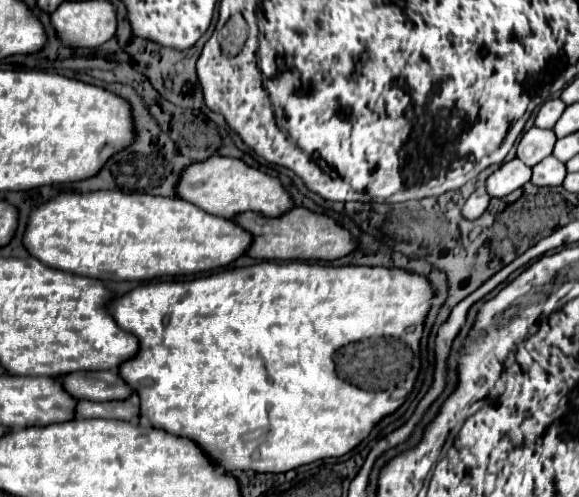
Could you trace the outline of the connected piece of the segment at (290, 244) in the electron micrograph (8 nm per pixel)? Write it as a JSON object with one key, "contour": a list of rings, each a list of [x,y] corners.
{"contour":[[[294,207],[292,211],[288,211],[282,217],[266,217],[266,215],[248,211],[248,213],[238,215],[236,219],[238,219],[240,227],[244,227],[246,231],[250,231],[254,235],[252,247],[248,249],[248,255],[254,259],[334,261],[334,259],[346,257],[348,253],[352,253],[358,247],[352,233],[348,229],[344,229],[340,223],[336,223],[332,217],[314,213],[304,207]]]}

